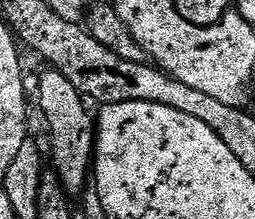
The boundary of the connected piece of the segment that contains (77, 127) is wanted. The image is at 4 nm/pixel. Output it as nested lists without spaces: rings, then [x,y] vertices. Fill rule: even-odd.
[[[47,69],[42,83],[38,86],[38,98],[42,101],[42,114],[46,117],[46,126],[50,129],[50,146],[54,149],[53,169],[58,171],[67,191],[78,192],[83,189],[92,174],[96,122],[86,111],[87,103],[79,90],[68,84],[68,79],[58,70]]]

